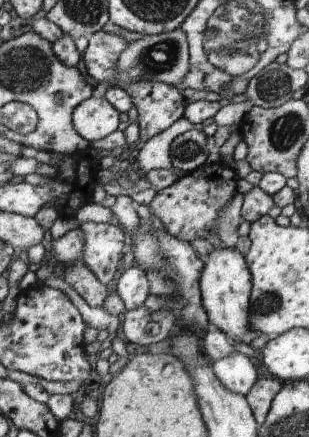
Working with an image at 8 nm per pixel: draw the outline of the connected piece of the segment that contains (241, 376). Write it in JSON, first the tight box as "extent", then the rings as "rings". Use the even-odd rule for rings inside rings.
{"extent":[213,347,258,395],"rings":[[[236,347],[231,354],[213,361],[213,370],[225,388],[242,395],[246,395],[258,379],[250,355],[242,354]]]}

